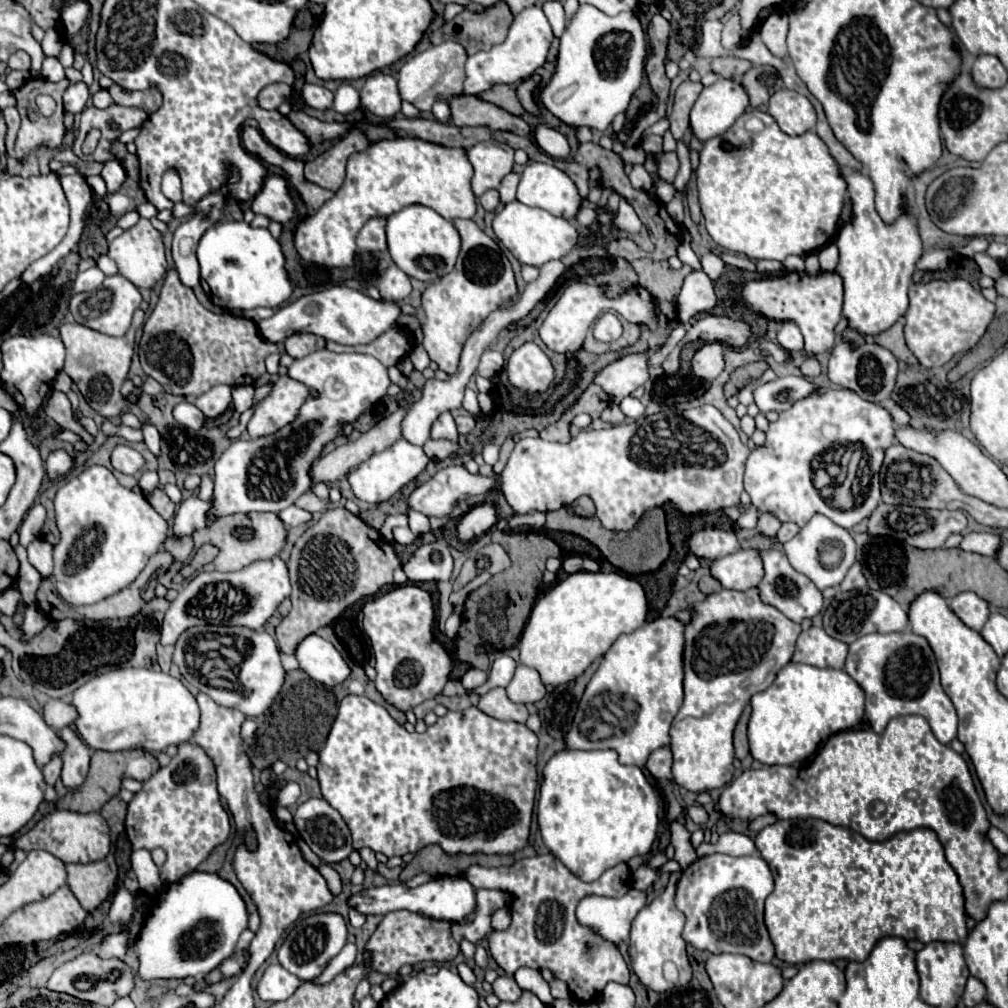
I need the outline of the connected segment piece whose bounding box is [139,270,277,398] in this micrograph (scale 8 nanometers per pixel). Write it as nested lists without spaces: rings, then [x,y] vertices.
[[[175,270],[167,272],[159,302],[147,318],[139,342],[139,358],[145,374],[155,378],[167,394],[195,398],[217,384],[255,384],[267,372],[265,358],[273,352],[277,352],[277,344],[263,340],[255,322],[203,308],[193,290],[181,284]]]

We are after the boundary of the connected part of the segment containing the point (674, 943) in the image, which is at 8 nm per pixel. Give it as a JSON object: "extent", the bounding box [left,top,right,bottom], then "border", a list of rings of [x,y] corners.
{"extent":[629,874,691,992],"border":[[[671,874],[671,880],[661,896],[647,904],[631,926],[629,936],[629,958],[637,978],[655,992],[667,992],[673,986],[687,986],[691,982],[691,964],[685,950],[685,940],[681,938],[685,916],[675,908],[675,884],[679,874]]]}

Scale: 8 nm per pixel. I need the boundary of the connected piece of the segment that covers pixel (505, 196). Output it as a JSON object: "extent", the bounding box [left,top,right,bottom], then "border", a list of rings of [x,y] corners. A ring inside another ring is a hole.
{"extent":[499,172,519,204],"border":[[[511,172],[509,176],[503,178],[503,182],[501,182],[501,186],[499,186],[501,204],[507,204],[507,202],[513,202],[513,200],[515,200],[517,184],[519,184],[519,174],[515,174],[515,172]]]}

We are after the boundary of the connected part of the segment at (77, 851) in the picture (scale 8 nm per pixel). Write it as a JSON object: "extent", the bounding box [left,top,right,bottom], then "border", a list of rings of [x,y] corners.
{"extent":[15,810,111,864],"border":[[[53,810],[45,818],[41,818],[29,832],[17,838],[15,842],[17,848],[21,850],[47,850],[65,864],[77,862],[77,864],[89,864],[103,860],[109,850],[111,850],[111,838],[109,838],[109,826],[105,818],[99,812],[91,814],[79,814],[79,812],[69,812],[69,810]]]}

